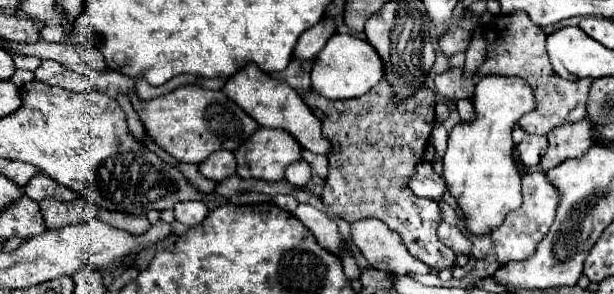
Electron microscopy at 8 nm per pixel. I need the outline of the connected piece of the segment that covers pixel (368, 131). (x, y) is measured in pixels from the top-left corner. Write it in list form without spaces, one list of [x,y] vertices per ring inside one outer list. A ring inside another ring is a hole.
[[[381,80],[365,96],[349,102],[329,102],[315,92],[305,94],[303,100],[313,108],[313,102],[319,100],[317,108],[325,114],[323,134],[331,142],[329,176],[321,194],[325,210],[347,222],[379,218],[403,238],[413,258],[435,270],[451,266],[455,262],[455,252],[437,238],[437,226],[441,224],[439,204],[435,200],[417,198],[413,190],[409,190],[409,178],[413,170],[417,170],[417,164],[423,162],[435,124],[435,92],[421,88],[413,98],[393,104],[391,86]]]

